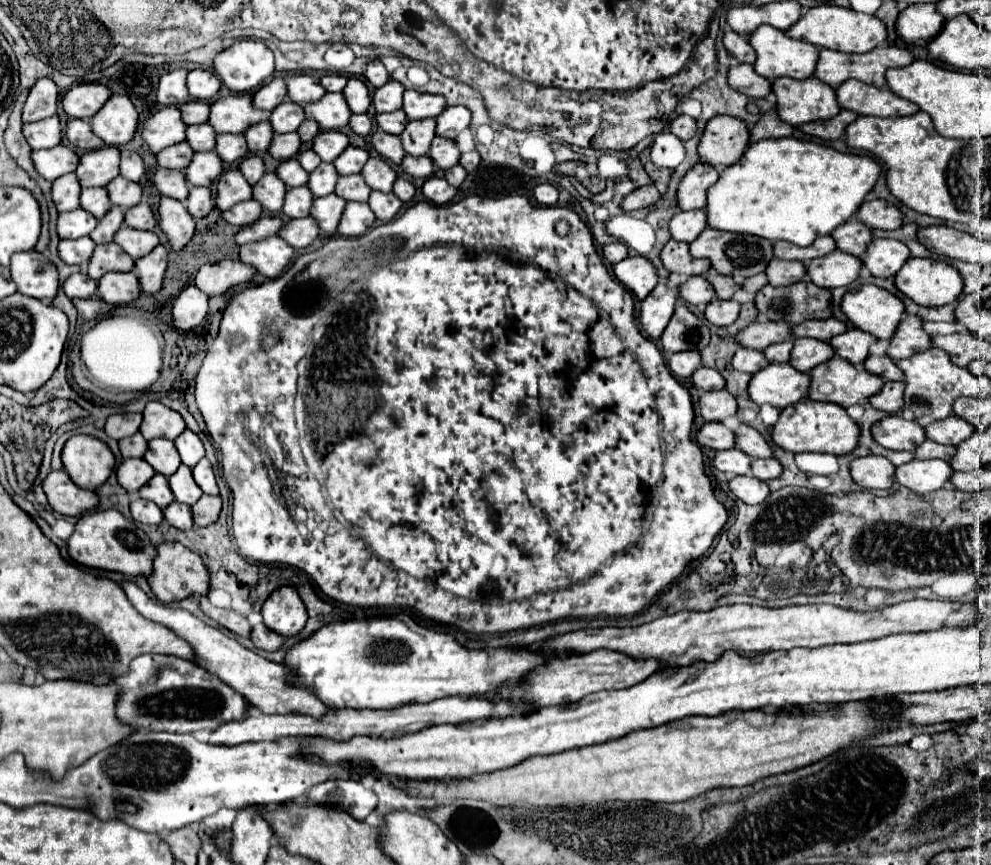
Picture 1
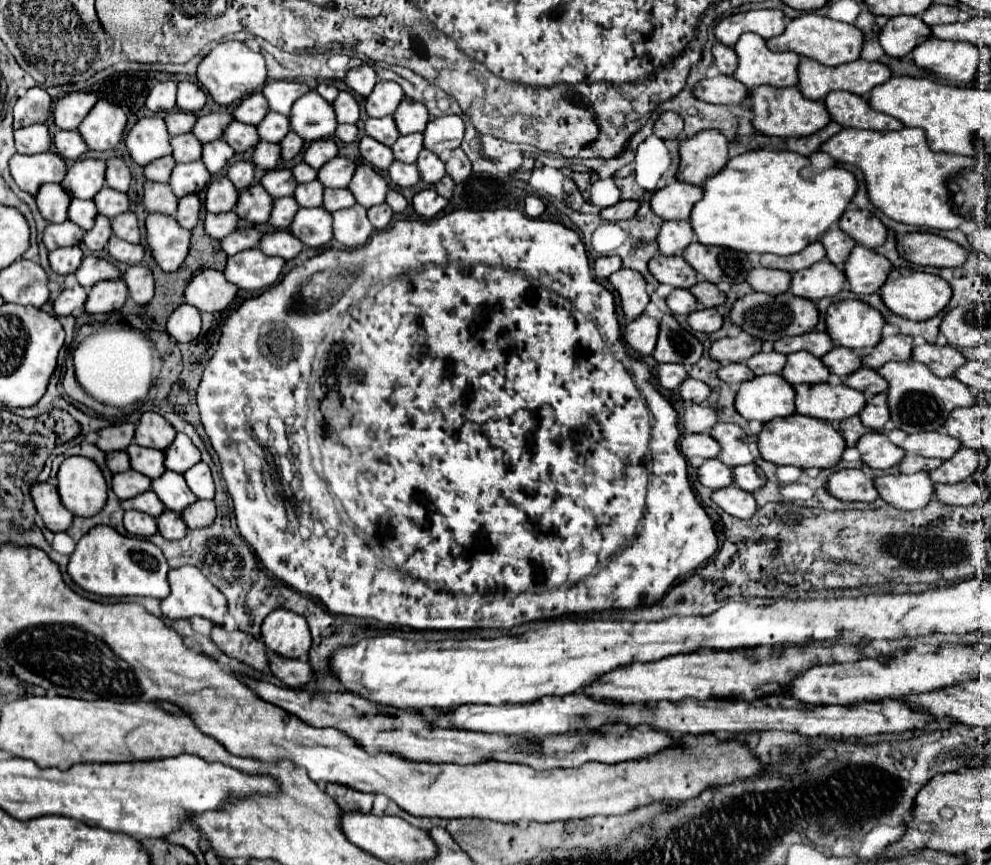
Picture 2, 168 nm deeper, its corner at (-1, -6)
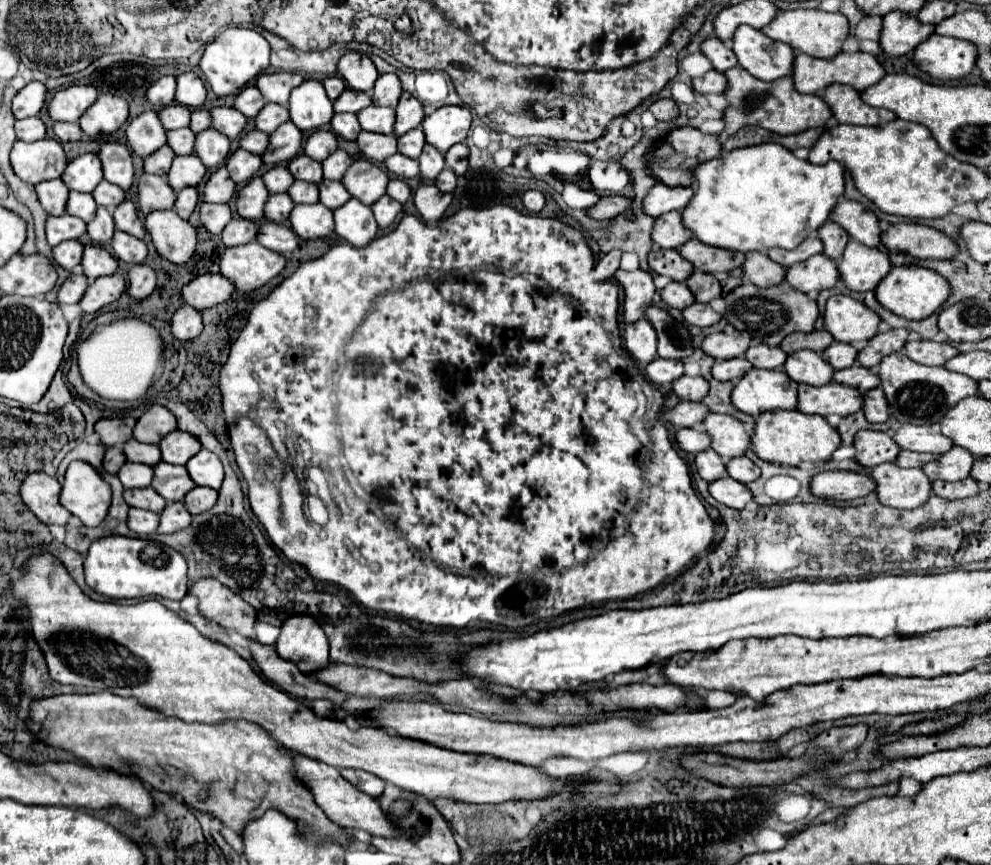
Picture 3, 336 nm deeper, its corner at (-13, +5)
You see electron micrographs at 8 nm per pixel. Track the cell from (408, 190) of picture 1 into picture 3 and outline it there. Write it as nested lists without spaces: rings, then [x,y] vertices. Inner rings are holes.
[[[392,178],[392,180],[388,182],[388,190],[386,190],[386,194],[388,194],[390,198],[394,198],[396,202],[400,202],[400,204],[404,204],[404,202],[412,196],[408,184],[406,184],[404,180],[398,180],[398,178]]]

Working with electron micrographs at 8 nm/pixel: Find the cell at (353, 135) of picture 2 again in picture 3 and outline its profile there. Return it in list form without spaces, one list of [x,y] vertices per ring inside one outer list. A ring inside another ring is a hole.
[[[334,114],[334,118],[330,120],[330,128],[336,136],[340,136],[344,140],[356,140],[356,136],[360,132],[356,114]]]

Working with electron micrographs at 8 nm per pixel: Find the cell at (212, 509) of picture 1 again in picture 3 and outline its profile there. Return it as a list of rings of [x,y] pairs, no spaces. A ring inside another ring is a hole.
[[[192,488],[186,496],[184,496],[184,504],[188,508],[188,512],[192,516],[202,514],[206,510],[210,510],[210,506],[214,506],[218,500],[218,492],[212,488]]]

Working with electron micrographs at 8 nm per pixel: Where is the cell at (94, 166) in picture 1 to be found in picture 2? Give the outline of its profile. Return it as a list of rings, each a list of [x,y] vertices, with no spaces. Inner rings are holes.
[[[80,159],[76,161],[64,181],[62,187],[78,199],[94,199],[94,195],[106,183],[106,163],[100,159]]]

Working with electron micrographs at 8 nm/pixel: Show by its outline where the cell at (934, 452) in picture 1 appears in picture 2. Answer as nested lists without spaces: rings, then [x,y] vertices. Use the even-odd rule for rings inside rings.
[[[908,453],[898,467],[900,467],[900,473],[916,473],[916,471],[924,471],[924,469],[926,469],[926,471],[938,469],[938,465],[942,465],[942,459],[918,457],[918,455],[914,455],[914,453]]]

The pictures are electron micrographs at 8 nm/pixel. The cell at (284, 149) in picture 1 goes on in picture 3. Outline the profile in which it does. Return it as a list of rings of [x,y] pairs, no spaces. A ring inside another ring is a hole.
[[[252,130],[252,132],[244,134],[240,140],[240,148],[248,150],[252,154],[262,154],[266,150],[266,146],[268,146],[268,136],[260,130]]]

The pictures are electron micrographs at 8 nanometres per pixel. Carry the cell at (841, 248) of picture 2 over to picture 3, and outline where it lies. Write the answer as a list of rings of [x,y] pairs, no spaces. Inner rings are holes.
[[[824,222],[820,228],[818,228],[818,238],[822,240],[822,244],[824,244],[824,256],[828,256],[828,258],[832,258],[832,260],[840,260],[842,258],[842,250],[846,248],[846,244],[848,244],[848,234],[842,230],[842,228],[838,228],[834,222]]]

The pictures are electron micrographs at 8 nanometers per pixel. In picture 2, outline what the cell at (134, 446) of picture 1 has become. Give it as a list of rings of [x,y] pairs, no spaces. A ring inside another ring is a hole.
[[[126,451],[108,453],[106,455],[106,463],[108,463],[108,467],[110,467],[112,473],[122,473],[122,471],[130,469],[130,457],[128,457]]]

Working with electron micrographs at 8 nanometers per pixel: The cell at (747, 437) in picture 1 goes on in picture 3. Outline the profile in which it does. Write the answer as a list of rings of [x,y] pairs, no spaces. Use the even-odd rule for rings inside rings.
[[[708,414],[702,424],[704,432],[710,436],[710,448],[724,460],[742,456],[750,448],[750,434],[740,420],[726,414]]]

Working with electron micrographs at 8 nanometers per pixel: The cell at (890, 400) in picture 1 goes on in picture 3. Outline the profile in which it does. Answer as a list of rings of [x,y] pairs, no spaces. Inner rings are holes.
[[[880,388],[866,392],[862,404],[864,404],[862,410],[864,410],[864,416],[868,422],[886,422],[888,420],[888,402]]]

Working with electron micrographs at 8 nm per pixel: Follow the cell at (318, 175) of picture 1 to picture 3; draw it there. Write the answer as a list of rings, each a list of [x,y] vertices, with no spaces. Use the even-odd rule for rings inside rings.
[[[294,182],[290,186],[290,198],[296,204],[316,204],[318,202],[318,186],[316,184],[308,184],[308,182]]]

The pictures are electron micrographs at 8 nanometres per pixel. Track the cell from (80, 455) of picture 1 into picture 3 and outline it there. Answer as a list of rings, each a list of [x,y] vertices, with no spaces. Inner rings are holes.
[[[72,462],[60,492],[60,504],[88,528],[98,526],[110,508],[110,486],[86,462]]]

